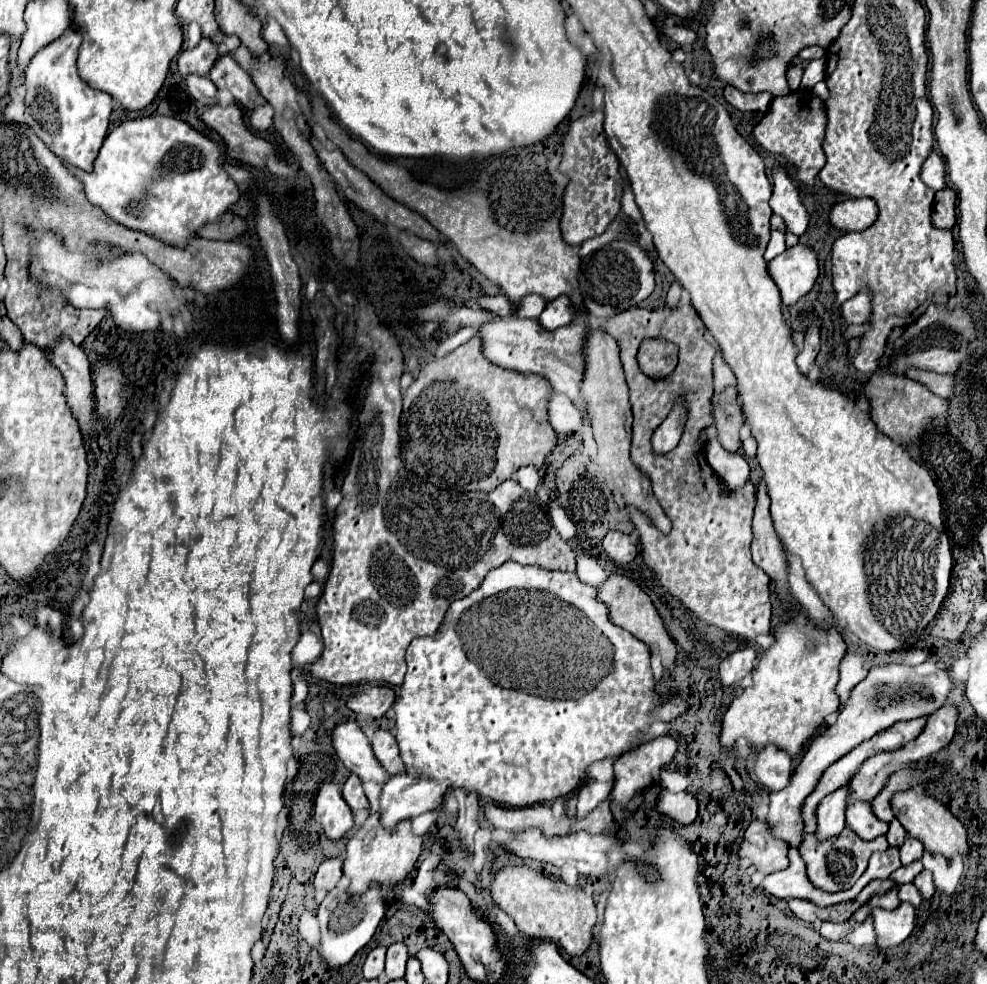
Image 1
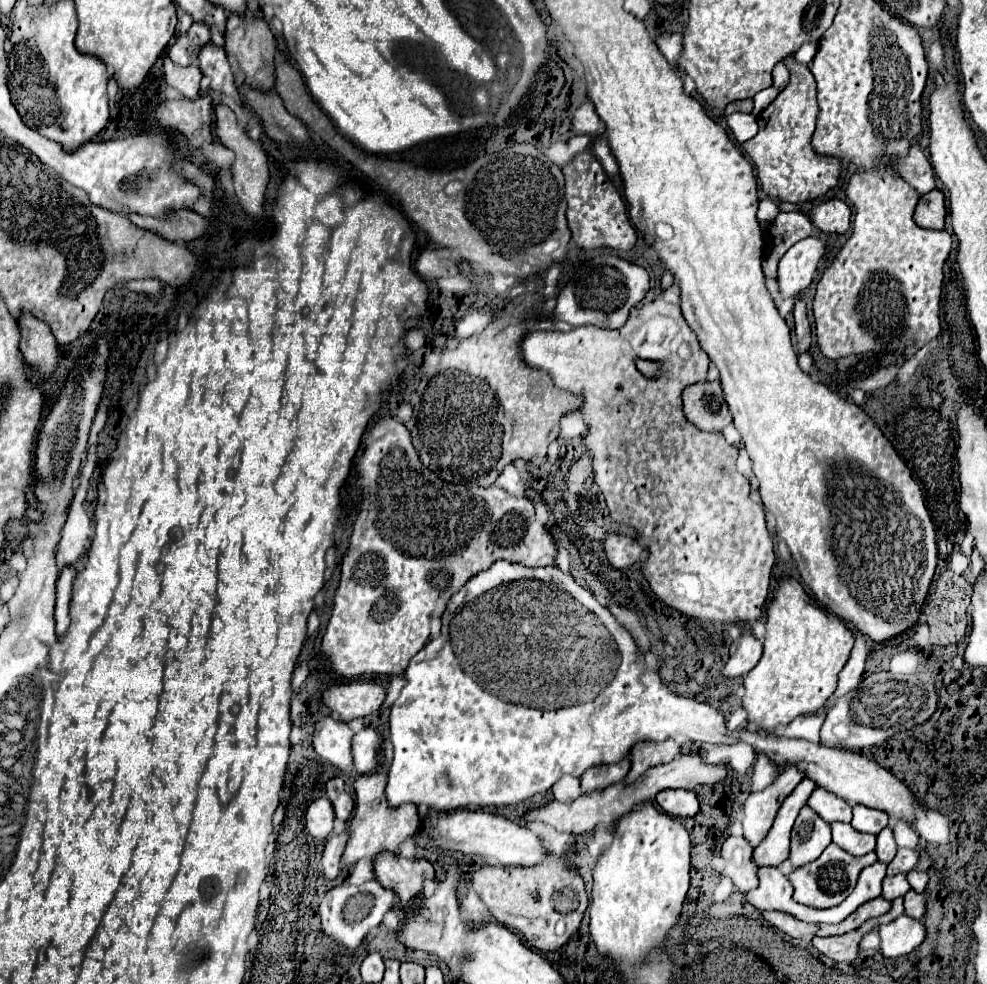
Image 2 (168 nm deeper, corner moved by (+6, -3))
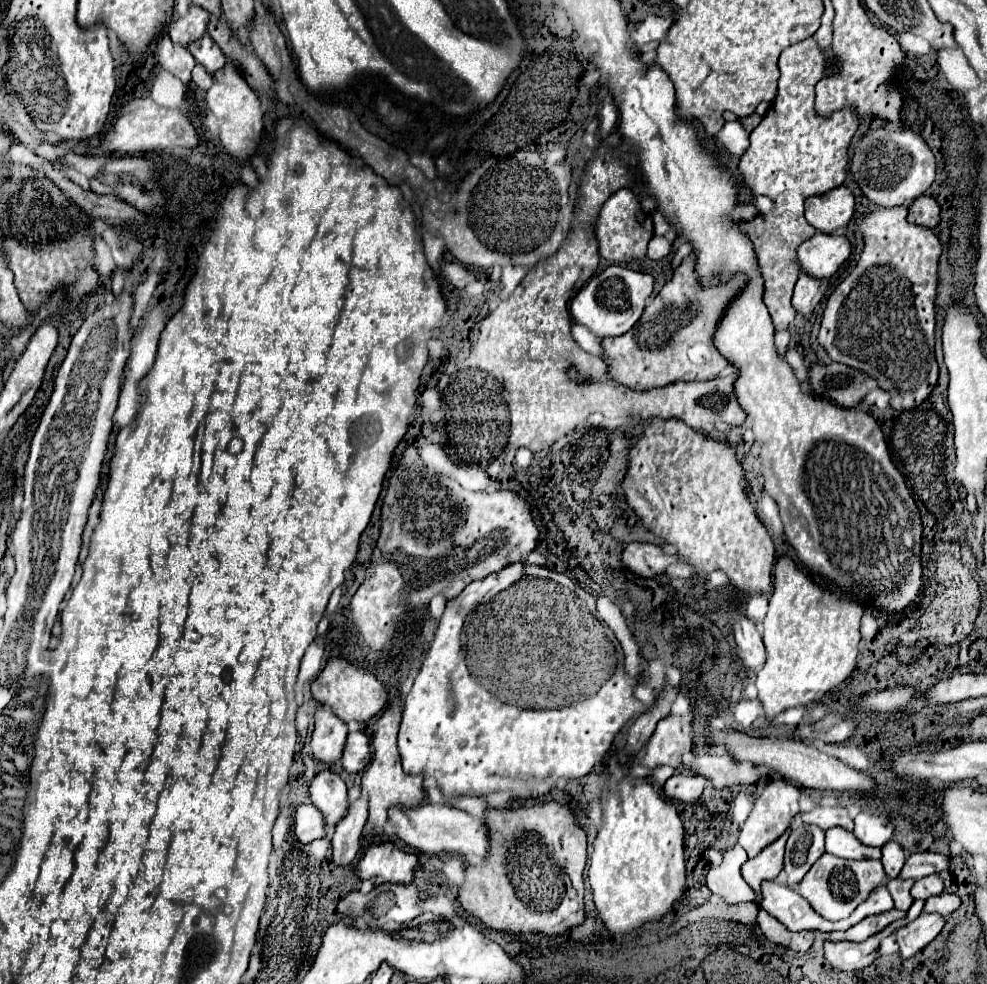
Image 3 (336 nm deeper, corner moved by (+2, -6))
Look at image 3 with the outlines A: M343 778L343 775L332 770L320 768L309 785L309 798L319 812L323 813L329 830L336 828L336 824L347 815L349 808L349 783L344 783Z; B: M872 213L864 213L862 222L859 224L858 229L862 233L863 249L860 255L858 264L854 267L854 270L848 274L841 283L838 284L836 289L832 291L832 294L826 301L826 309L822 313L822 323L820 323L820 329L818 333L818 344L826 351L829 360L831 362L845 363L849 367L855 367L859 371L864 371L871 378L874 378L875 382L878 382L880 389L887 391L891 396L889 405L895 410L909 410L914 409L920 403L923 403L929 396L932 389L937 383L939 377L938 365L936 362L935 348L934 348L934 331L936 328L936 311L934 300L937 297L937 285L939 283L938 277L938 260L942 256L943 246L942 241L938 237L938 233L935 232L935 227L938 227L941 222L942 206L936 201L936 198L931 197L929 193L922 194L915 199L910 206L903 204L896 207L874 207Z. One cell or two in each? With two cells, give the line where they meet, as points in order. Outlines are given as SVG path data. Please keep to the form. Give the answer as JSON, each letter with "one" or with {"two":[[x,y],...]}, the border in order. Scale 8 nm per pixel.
{"A":"one","B":{"two":[[909,206],[906,218],[910,222],[922,224],[934,230]]}}

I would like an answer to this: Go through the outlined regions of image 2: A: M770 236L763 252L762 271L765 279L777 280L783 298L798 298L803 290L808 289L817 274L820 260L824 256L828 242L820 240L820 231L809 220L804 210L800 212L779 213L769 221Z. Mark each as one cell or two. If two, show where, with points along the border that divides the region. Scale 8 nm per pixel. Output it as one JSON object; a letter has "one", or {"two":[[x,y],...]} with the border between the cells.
{"A":{"two":[[819,236],[803,237],[796,241],[779,258],[776,269],[777,279]]}}

